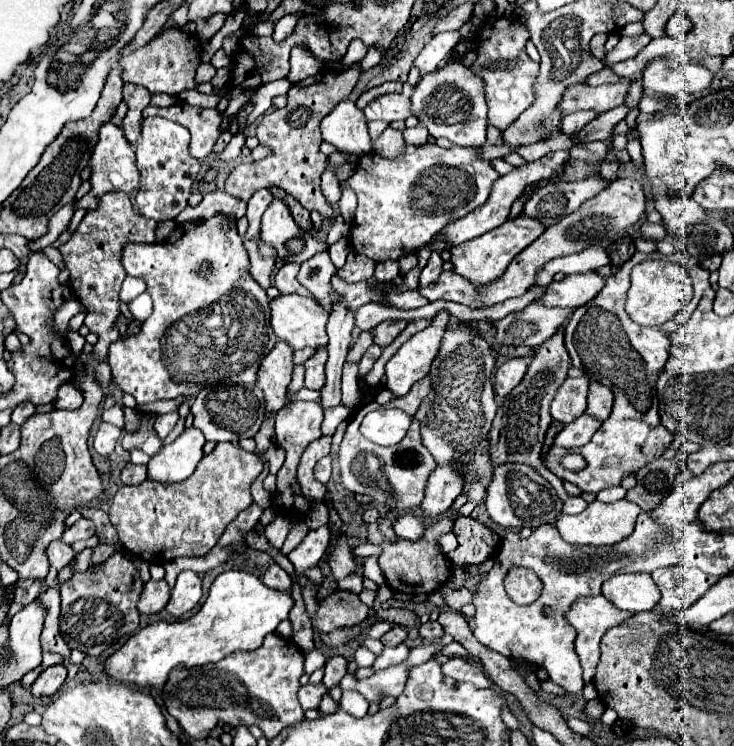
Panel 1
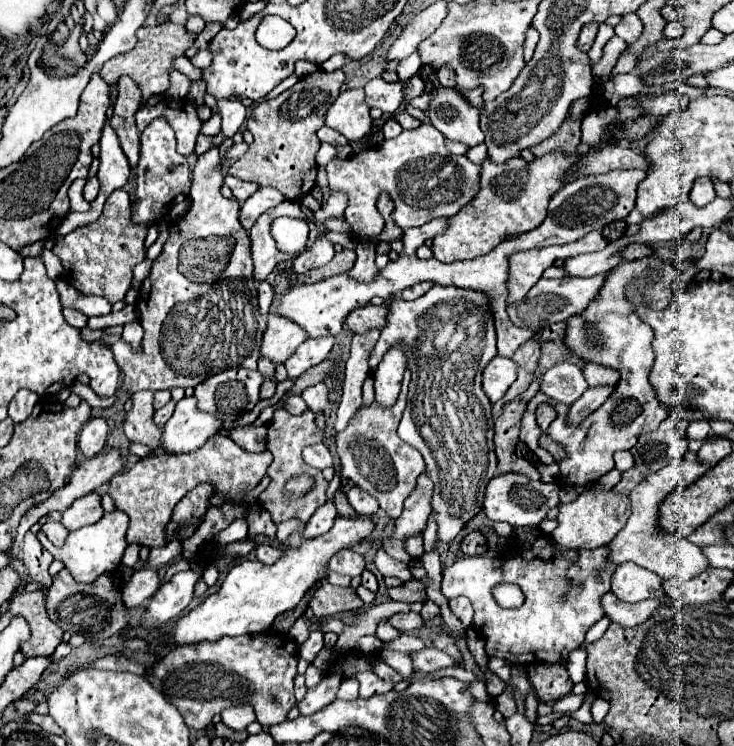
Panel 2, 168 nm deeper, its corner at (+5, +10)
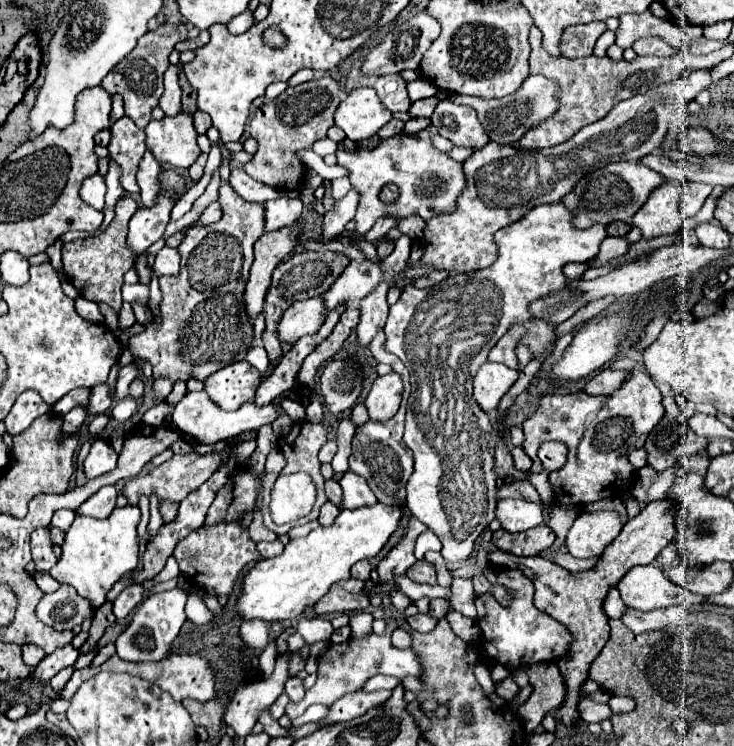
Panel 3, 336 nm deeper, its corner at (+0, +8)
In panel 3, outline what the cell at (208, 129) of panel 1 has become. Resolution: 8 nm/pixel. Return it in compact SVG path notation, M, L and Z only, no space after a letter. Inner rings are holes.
M178 113L174 117L164 117L160 121L150 121L144 127L146 147L160 163L172 163L176 169L188 169L200 155L196 143L194 119L188 113Z

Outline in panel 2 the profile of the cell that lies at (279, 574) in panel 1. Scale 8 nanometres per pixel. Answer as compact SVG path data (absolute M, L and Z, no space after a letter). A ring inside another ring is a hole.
M261 543L261 545L257 545L255 551L257 551L257 559L259 559L261 563L265 563L265 565L275 563L275 561L279 559L279 555L281 555L281 549L277 549L277 547L269 545L269 543Z

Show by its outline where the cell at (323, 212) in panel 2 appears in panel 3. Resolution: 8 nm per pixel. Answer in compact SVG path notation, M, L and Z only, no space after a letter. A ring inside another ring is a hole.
M340 177L340 179L334 179L334 181L332 181L332 197L334 197L336 201L340 201L340 197L344 197L350 189L352 189L352 187L350 187L350 183L348 183L346 177Z

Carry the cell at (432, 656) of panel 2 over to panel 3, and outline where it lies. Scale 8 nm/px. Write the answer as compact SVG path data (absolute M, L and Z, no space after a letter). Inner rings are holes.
M388 621L388 629L384 635L374 635L370 633L364 639L348 639L340 645L330 645L328 651L318 659L318 681L314 683L312 689L306 691L306 697L298 703L290 703L286 707L286 715L290 719L300 717L310 705L314 703L324 703L324 705L332 705L334 701L338 701L342 695L352 693L352 691L360 691L362 685L366 683L366 679L384 673L384 675L394 675L398 679L404 679L408 675L412 677L420 677L424 673L422 661L420 657L416 657L416 653L412 649L396 649L390 643L390 633L396 629L396 621Z

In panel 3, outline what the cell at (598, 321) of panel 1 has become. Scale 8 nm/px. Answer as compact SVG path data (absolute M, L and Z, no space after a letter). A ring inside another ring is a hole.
M634 369L626 377L622 387L618 391L614 391L614 395L610 395L610 397L572 397L572 395L544 395L544 397L540 397L536 411L532 415L528 415L528 419L522 425L524 435L526 435L526 439L522 443L522 449L534 461L530 471L540 473L540 471L544 471L544 467L542 467L542 461L538 459L536 451L542 443L562 441L568 447L566 465L548 475L550 483L552 483L552 489L554 489L554 501L556 503L578 505L578 503L600 501L600 499L606 499L606 497L620 497L634 483L634 467L628 463L626 453L632 451L632 449L644 447L644 441L646 441L648 433L654 429L654 425L662 417L664 417L664 407L662 407L662 395L660 395L658 387L646 375L644 369Z

